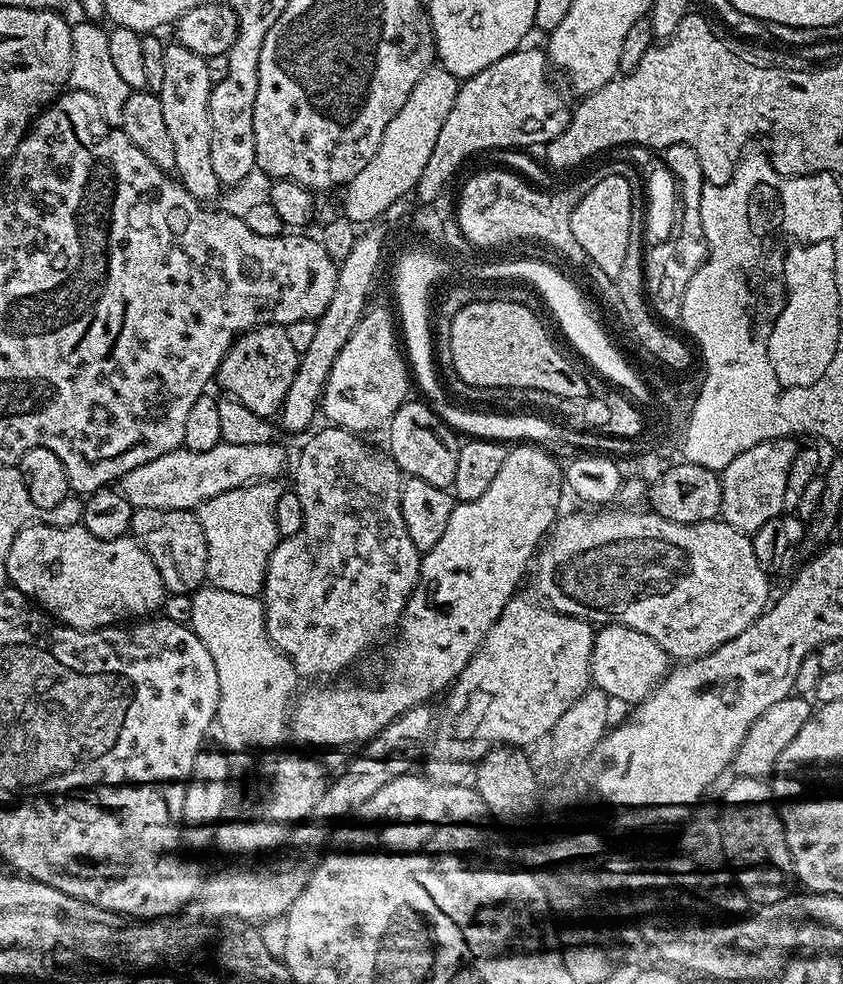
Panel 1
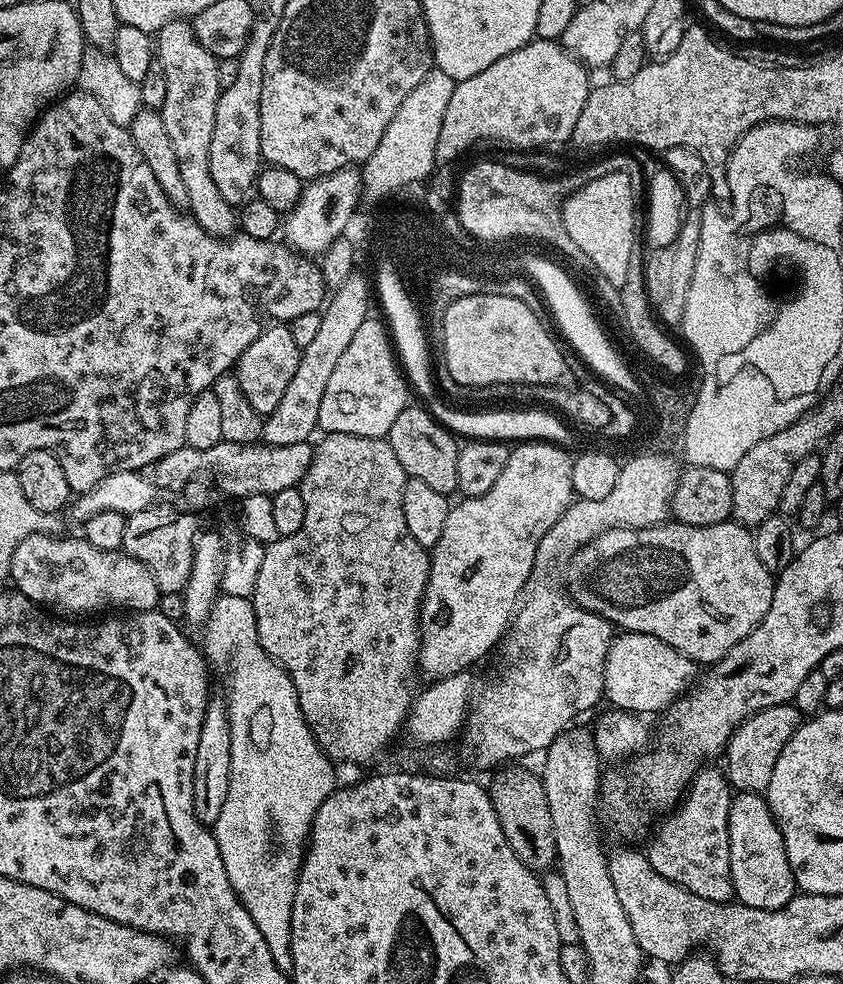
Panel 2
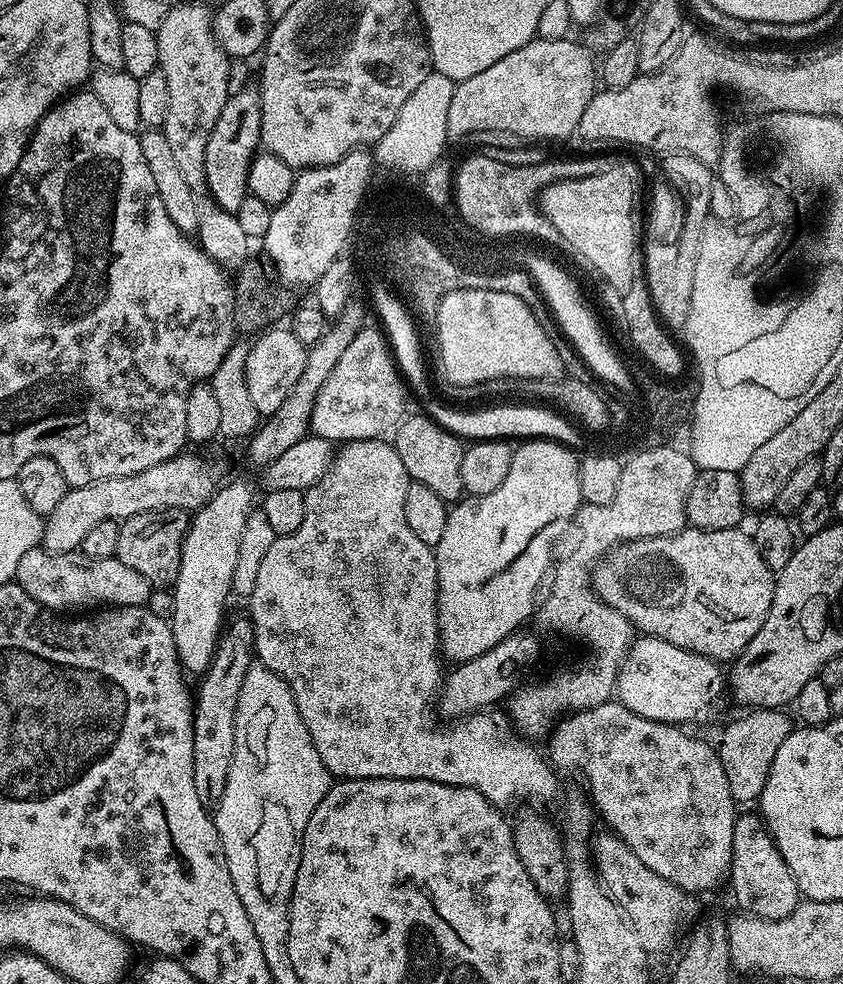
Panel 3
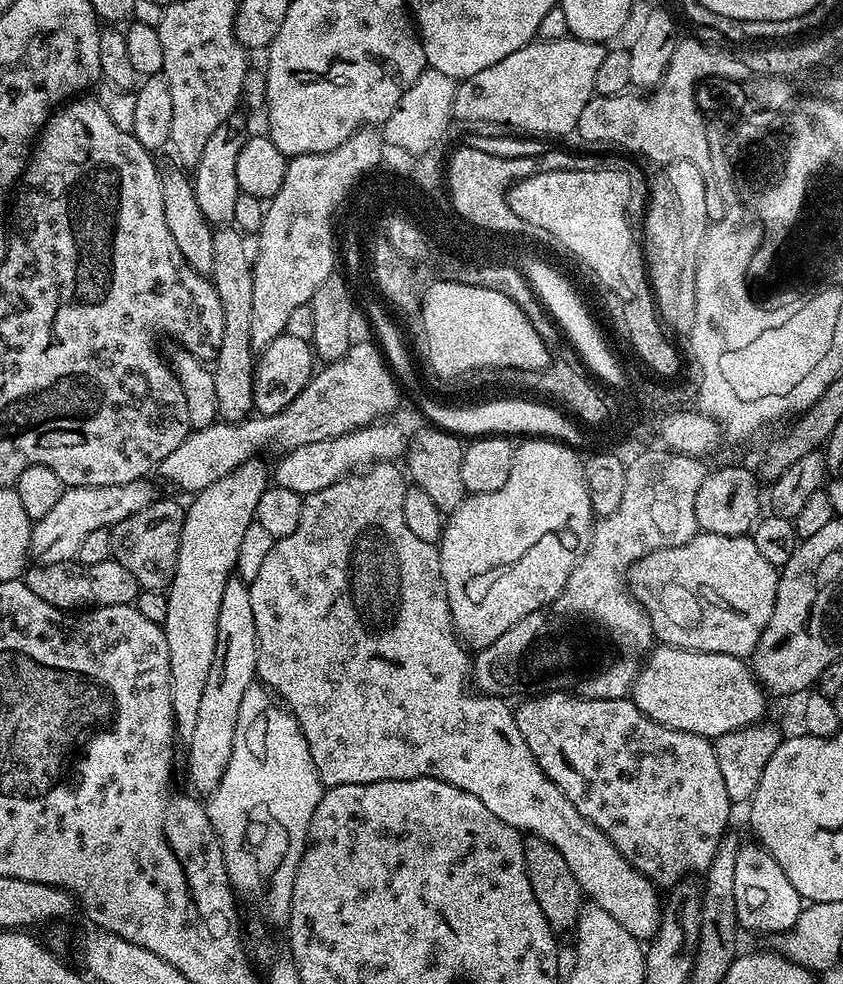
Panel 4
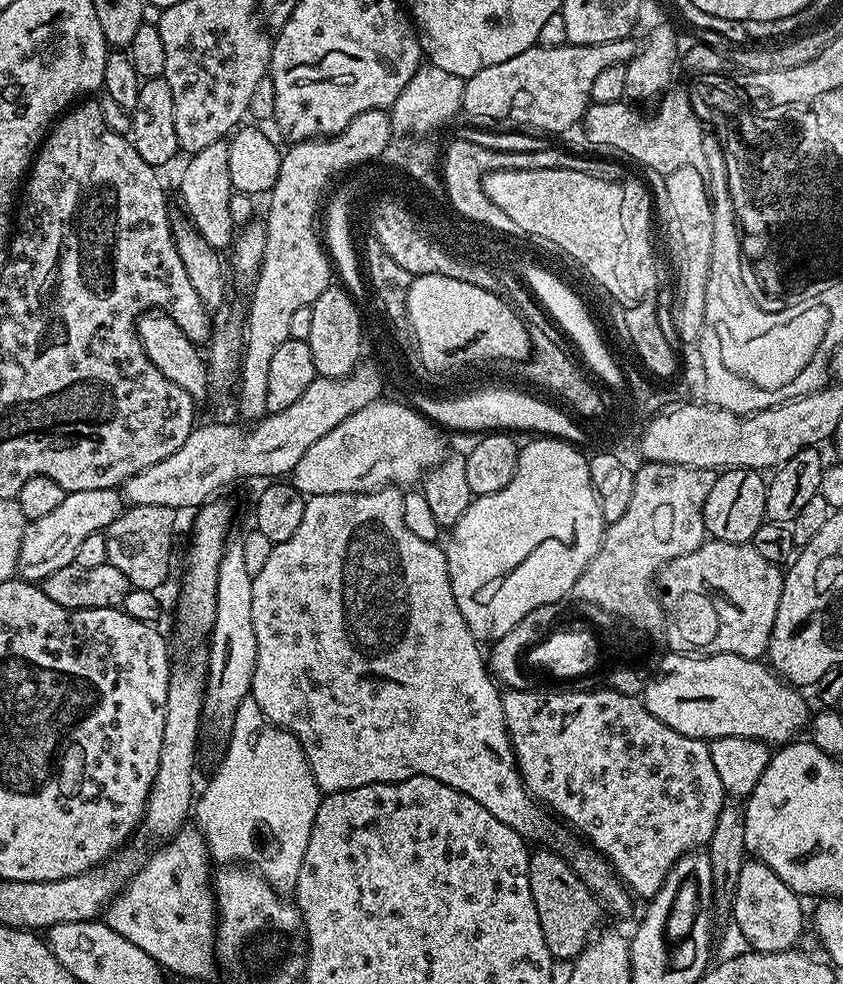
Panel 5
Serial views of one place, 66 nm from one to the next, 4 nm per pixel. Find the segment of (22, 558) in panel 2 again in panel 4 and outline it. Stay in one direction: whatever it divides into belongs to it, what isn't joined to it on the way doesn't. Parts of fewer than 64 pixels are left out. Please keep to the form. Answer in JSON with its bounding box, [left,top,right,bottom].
[22,558,138,610]

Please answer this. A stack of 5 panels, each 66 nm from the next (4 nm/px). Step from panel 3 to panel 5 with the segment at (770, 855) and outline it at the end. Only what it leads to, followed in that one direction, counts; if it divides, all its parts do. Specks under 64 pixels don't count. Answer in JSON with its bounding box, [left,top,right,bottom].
[731,858,806,952]

